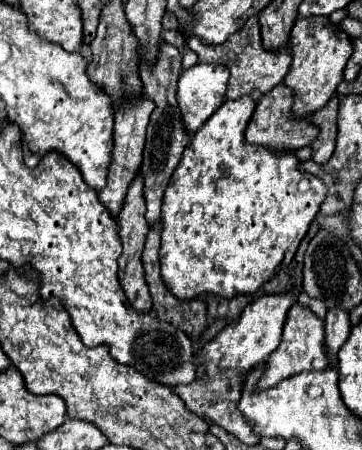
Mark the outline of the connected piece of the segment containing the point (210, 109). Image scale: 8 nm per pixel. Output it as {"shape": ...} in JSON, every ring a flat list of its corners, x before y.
{"shape":[[197,63,179,77,177,105,181,109,181,123,185,131,195,133,203,125,197,131,197,137,193,137,189,147,183,151,183,157,165,189,161,207,161,279,181,301,201,295,231,299,235,295,257,293,261,285,267,283,283,265,291,263,327,195,327,187,321,179,297,169,299,159,295,155,245,143,243,133,253,115,255,99,245,95,237,101,225,101,227,79,229,71,225,71,225,67,209,67,207,63]]}

